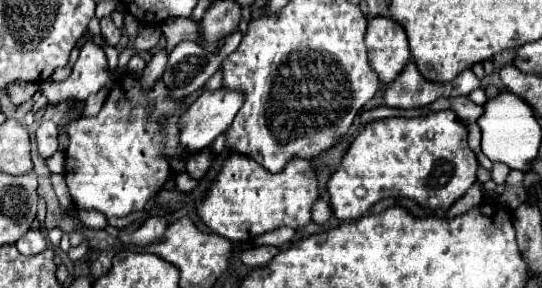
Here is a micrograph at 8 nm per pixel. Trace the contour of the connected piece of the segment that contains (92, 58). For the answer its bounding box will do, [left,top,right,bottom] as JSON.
[40,43,110,103]

